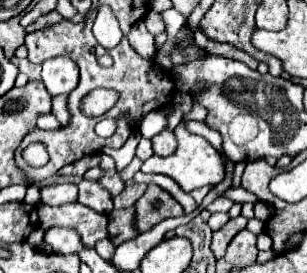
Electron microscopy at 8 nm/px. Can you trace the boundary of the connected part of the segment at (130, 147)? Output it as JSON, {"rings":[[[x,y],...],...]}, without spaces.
{"rings":[[[135,130],[135,132],[131,132],[129,140],[127,140],[121,148],[117,148],[117,150],[109,150],[109,156],[111,156],[111,158],[115,160],[115,164],[117,164],[117,170],[123,170],[123,168],[133,160],[133,156],[135,156],[135,148],[137,148],[139,140],[141,140],[141,134]]]}

